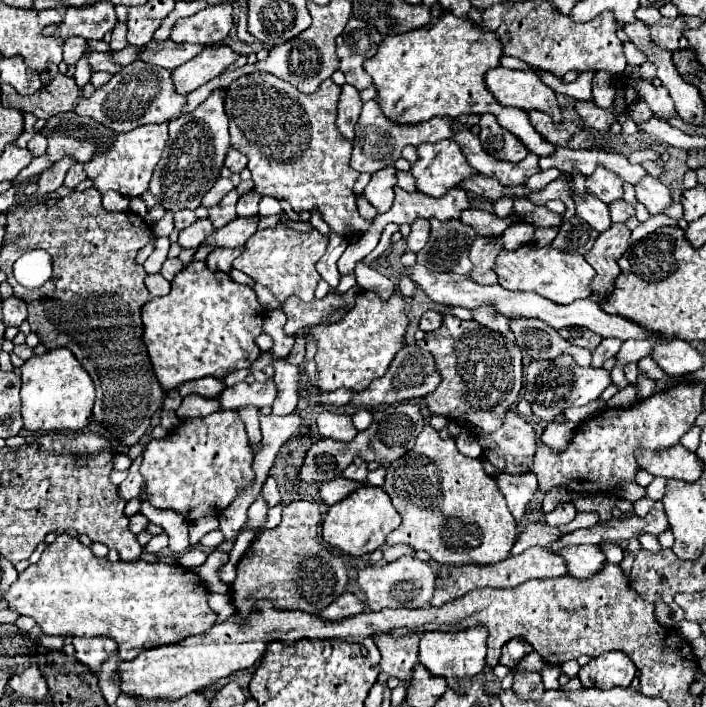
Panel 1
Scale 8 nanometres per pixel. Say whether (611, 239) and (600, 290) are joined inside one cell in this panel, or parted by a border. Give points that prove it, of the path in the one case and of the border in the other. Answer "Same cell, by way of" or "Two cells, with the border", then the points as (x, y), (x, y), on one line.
Same cell, by way of (601, 249), (603, 264)

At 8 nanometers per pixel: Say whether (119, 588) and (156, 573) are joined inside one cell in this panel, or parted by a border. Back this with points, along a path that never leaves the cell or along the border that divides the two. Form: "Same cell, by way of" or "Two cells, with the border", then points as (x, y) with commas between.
Same cell, by way of (137, 585)

